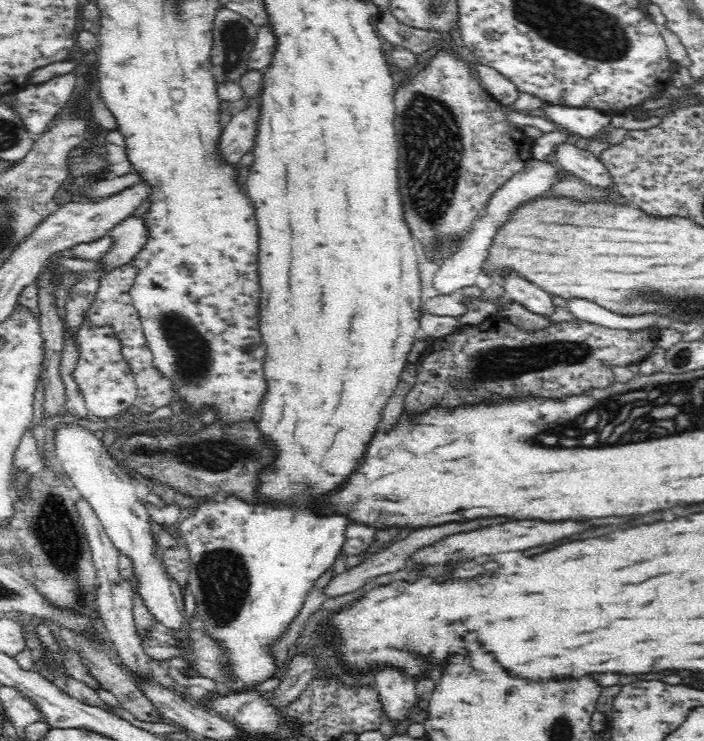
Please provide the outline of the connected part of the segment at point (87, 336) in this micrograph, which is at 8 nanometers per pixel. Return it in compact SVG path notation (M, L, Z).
M88 315L84 316L82 326L76 331L78 343L78 358L72 376L76 379L79 391L82 393L83 406L89 413L100 418L118 417L126 410L133 411L134 402L134 376L128 364L122 360L118 352L118 343L112 336L109 324L100 325L90 329Z

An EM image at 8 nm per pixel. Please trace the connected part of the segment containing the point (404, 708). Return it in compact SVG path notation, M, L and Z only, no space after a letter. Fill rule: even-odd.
M378 672L374 674L374 698L379 706L379 714L388 720L400 722L410 716L411 708L416 705L414 682L402 680L398 672Z

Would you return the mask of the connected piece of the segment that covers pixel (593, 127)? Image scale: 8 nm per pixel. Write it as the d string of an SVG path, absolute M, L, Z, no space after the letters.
M544 102L541 109L550 121L558 123L565 129L565 132L573 133L574 136L584 139L594 138L596 134L606 132L610 126L609 113L590 106Z

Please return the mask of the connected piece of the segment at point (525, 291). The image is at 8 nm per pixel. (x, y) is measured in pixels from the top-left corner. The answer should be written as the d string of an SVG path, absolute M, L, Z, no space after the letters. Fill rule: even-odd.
M518 275L502 278L500 283L513 302L524 306L526 310L546 318L550 318L554 314L556 306L553 303L552 297L547 292L544 292L544 290L534 286L534 284L518 278Z

